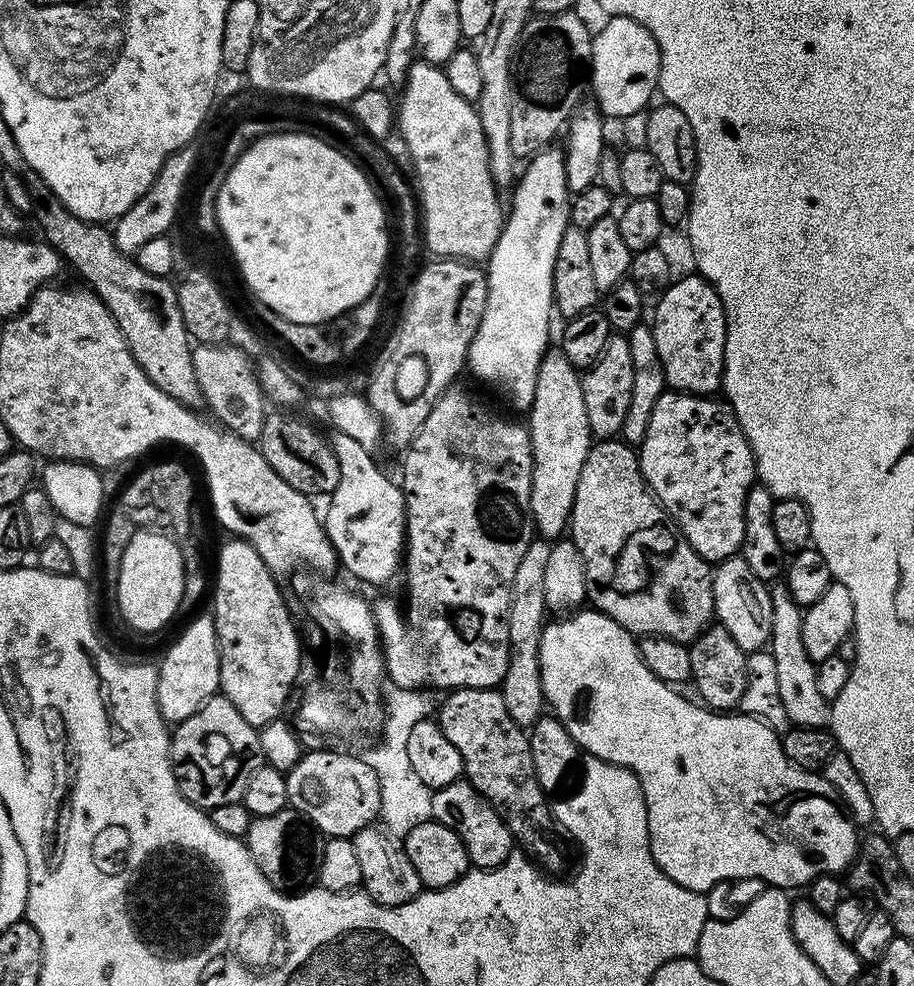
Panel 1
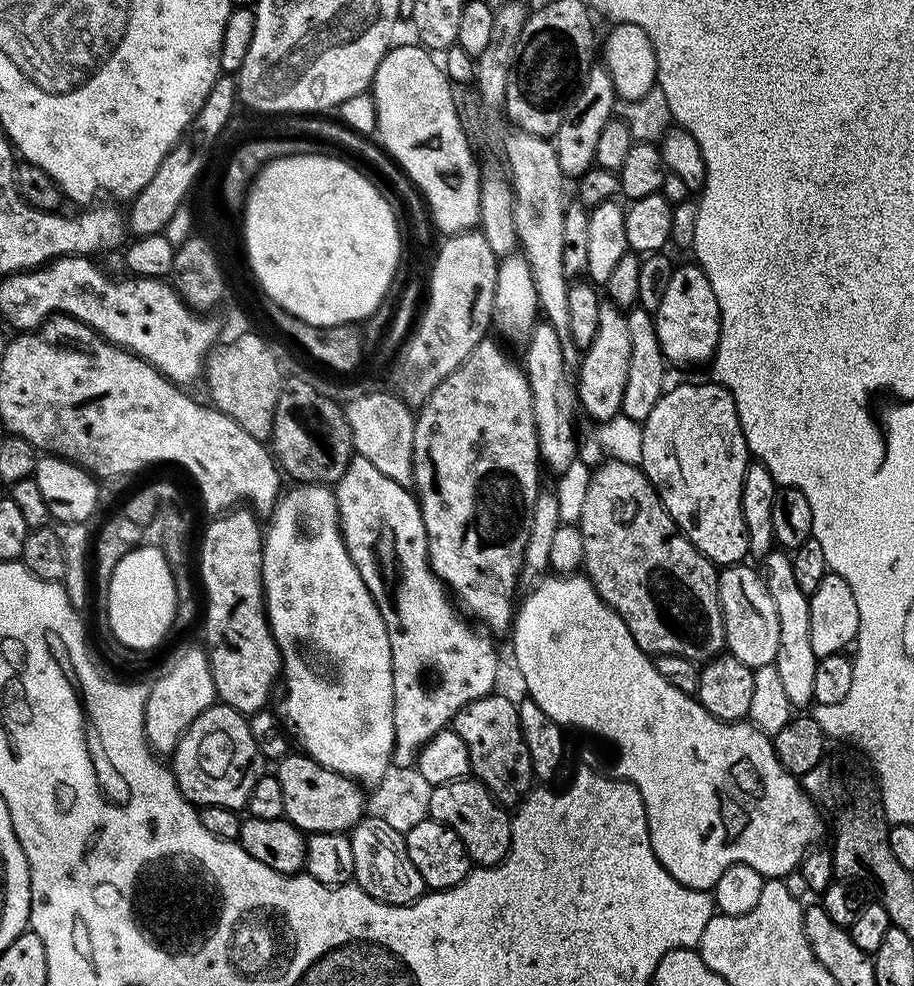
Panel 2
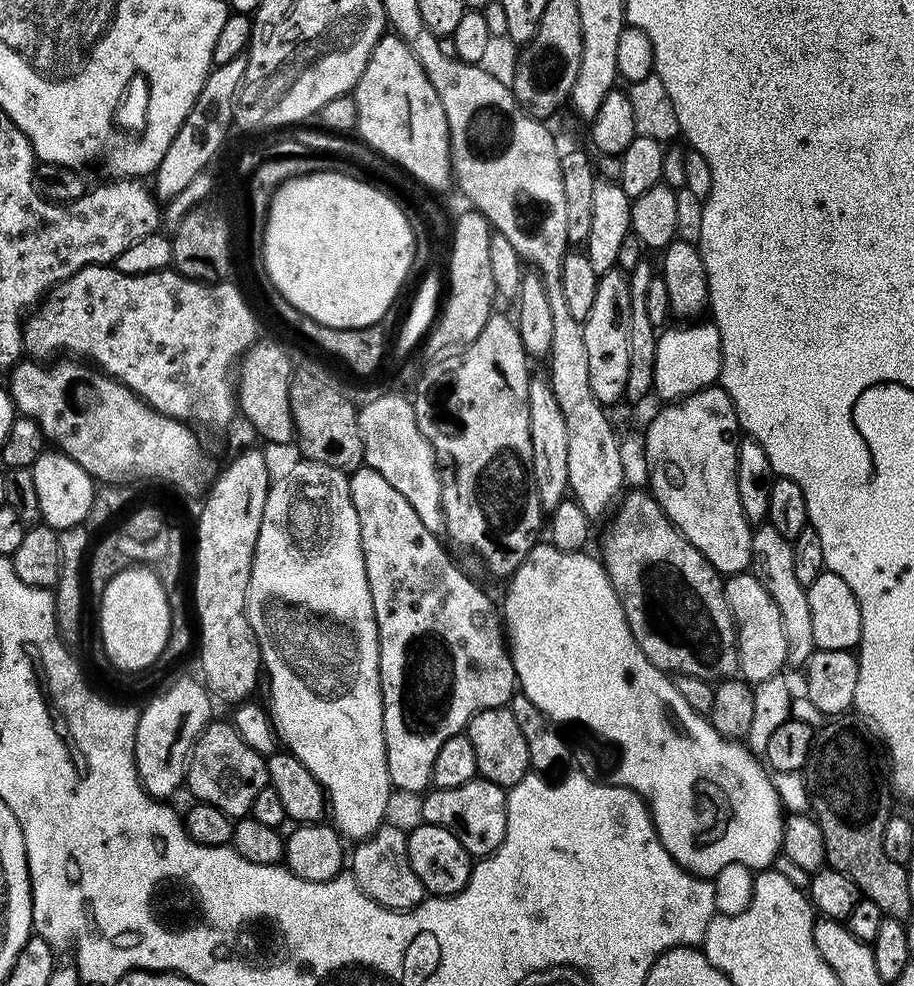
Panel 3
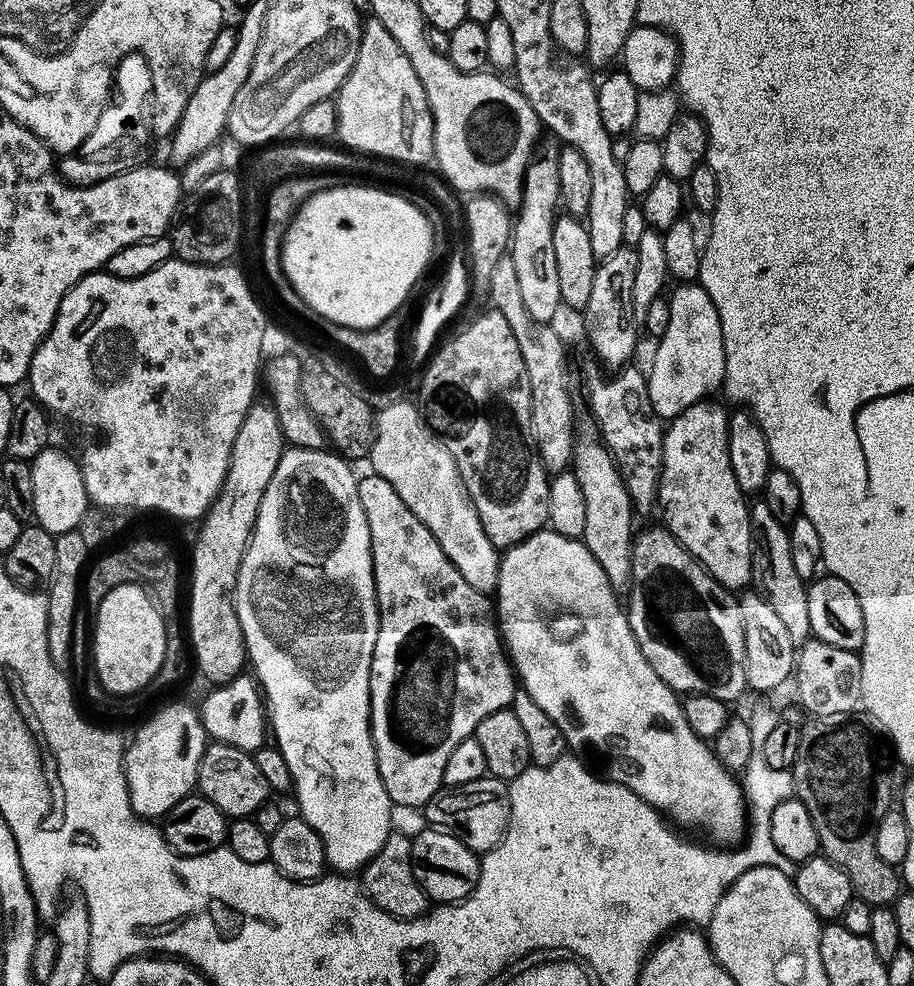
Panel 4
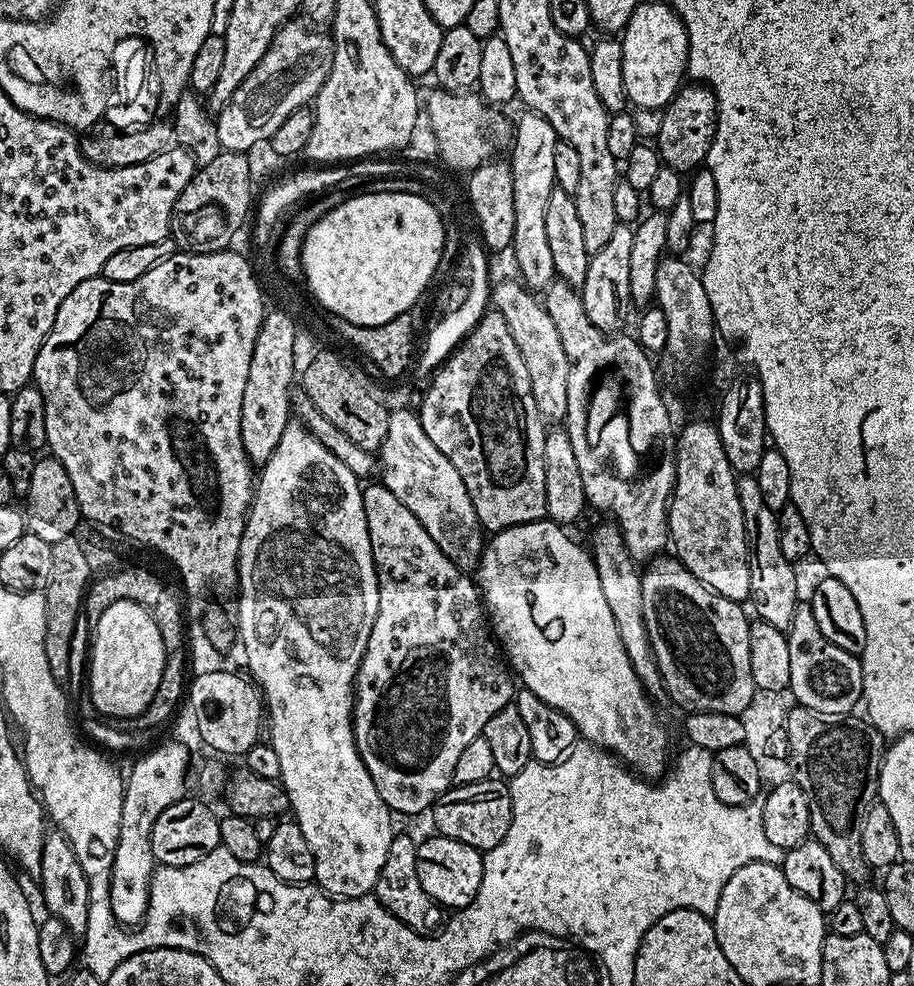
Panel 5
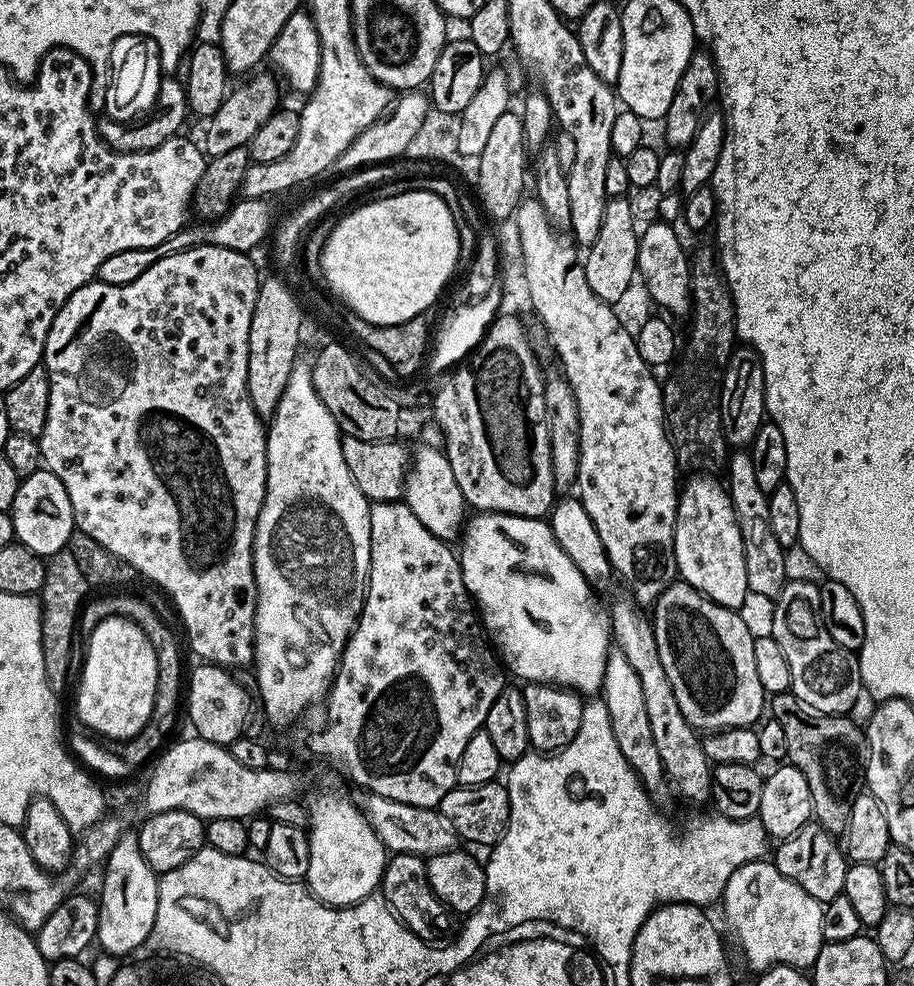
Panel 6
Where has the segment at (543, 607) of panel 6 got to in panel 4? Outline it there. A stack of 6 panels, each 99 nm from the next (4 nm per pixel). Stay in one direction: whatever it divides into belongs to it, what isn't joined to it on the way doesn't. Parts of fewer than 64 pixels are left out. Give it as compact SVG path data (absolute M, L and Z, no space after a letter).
M541 530L532 536L527 536L524 540L519 540L499 559L500 573L497 576L497 586L494 591L494 611L505 649L523 691L528 692L530 698L534 698L534 702L538 702L538 706L542 706L542 710L546 710L546 714L550 714L550 718L554 718L554 722L558 722L564 735L565 745L573 753L583 754L587 757L607 779L613 780L615 784L626 786L631 792L638 794L638 798L651 804L669 821L675 822L677 825L689 824L692 828L701 828L702 831L709 832L717 840L713 841L720 846L732 846L743 841L749 822L741 781L729 769L725 768L722 761L716 757L715 751L701 740L698 734L694 734L694 730L690 730L690 722L686 722L681 697L673 692L670 686L666 686L666 682L662 682L662 678L658 678L658 674L654 674L654 666L650 666L650 662L646 662L646 654L642 654L642 650L630 630L627 611L622 607L621 601L620 604L616 601L617 593L609 586L602 566L598 566L598 562L594 562L594 554L590 554L590 550L586 550L583 539L571 540L557 532Z

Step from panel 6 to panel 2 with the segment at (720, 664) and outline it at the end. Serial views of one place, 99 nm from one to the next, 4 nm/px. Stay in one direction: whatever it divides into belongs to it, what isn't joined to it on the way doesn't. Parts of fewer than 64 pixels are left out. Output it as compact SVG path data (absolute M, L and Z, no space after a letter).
M605 459L603 462L595 465L592 477L588 480L588 485L584 488L584 501L580 504L580 520L578 527L582 534L582 546L584 547L583 571L596 588L596 593L607 602L614 611L624 619L630 634L642 651L658 656L681 656L693 662L707 662L713 660L715 656L721 655L725 651L724 642L724 619L722 618L722 606L718 598L718 575L717 565L711 560L707 560L700 551L692 545L676 523L672 521L672 515L664 508L664 503L660 501L655 487L650 483L647 474L643 469L634 464L627 464L624 461Z

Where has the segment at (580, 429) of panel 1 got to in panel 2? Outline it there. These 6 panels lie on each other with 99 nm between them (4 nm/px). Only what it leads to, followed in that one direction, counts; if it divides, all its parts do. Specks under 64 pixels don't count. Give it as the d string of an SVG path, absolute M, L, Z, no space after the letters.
M547 322L537 323L526 341L528 353L522 359L522 367L532 387L532 409L536 419L536 437L540 447L543 467L552 472L564 472L578 460L576 440L576 416L578 401L573 377L568 377L569 365L564 359L562 342L558 342L558 330Z

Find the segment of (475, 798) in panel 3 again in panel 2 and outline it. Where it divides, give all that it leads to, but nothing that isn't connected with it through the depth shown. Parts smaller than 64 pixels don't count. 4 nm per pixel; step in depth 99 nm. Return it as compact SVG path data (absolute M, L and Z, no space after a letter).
M475 778L435 785L430 794L429 817L454 830L454 834L462 838L469 861L476 866L500 864L508 856L512 845L512 821L509 813L504 812L507 812L505 805Z

